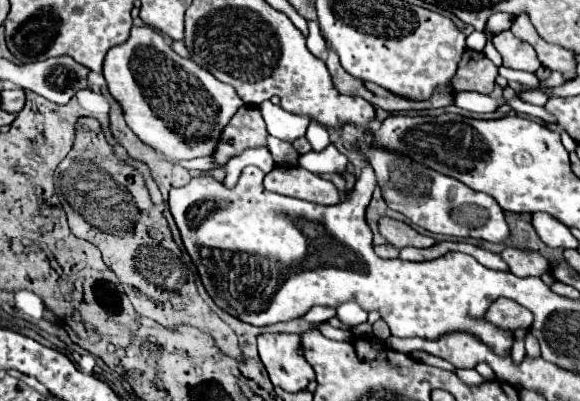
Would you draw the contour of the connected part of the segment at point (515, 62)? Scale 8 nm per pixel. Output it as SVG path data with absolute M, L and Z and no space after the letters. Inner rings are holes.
M510 30L494 34L492 44L502 54L506 68L524 70L524 72L536 72L540 68L540 60L536 60L534 48L530 48L530 44L518 40Z

